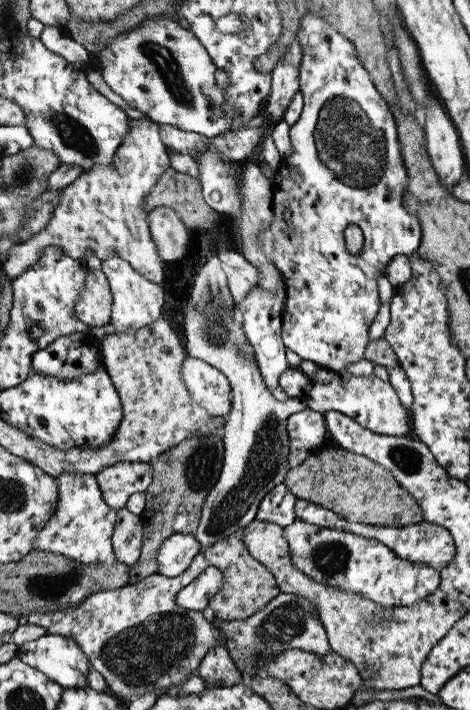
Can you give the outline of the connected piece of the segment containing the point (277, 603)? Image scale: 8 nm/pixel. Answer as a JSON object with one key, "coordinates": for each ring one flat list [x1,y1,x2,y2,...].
{"coordinates":[[279,594,273,602,269,602,265,608,261,608,257,614,253,614,245,620,219,620,209,606,203,610,203,616,217,630,221,630,221,634,227,638,229,656,241,674,241,680,233,682,233,684,243,684,243,674,253,676,253,678,257,674,263,674,263,670,269,662,273,662,277,656,281,656,283,652,289,652,293,648,311,652,311,654,319,654,319,656,333,654,333,648,329,646,327,630,325,630,323,622,319,620,315,604,297,594]]}

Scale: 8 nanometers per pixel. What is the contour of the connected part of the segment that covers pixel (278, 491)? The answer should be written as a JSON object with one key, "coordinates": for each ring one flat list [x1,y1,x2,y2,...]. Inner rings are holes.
{"coordinates":[[279,484,277,488,273,488,263,500,261,506,257,508,257,520,259,522,271,522,271,524,279,524,279,526,291,526,297,518,295,514,295,502,299,498,293,496,289,492,289,488,285,484]]}

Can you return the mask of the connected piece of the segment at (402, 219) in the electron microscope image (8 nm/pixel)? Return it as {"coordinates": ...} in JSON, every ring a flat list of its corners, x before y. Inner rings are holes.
{"coordinates":[[305,14,301,18,301,28,297,32,297,38,303,46,303,62,301,62,301,70,299,70,299,92,303,94,303,110,299,120,293,124,291,128,291,144,293,144,293,154,289,158,283,158,281,168,277,170,275,176,271,176,273,182,273,222,271,228,263,234,263,252,267,256,267,260,275,262,275,268,283,274,285,278,285,312,281,314,281,342,295,352,301,360,311,360,313,364,329,370,329,372,351,372,353,364,365,360,365,350,371,344,369,340,369,328,373,328,375,320,377,320,377,312,381,310,379,304,379,292,377,292,377,276,385,272,385,266,391,262,391,258,395,254,413,254,419,244,421,244,421,222,417,216,411,216,405,210,403,204,403,196,405,190,409,186,409,168,405,168,403,156,401,156,401,144,397,138,397,126,395,126,395,118,393,118,393,110,389,108,389,102,385,102,385,98,377,92,369,72,363,68,361,60,357,58,357,50,355,46,343,36,339,34,331,24,327,24,323,18,315,16,315,14],[349,224,357,224,363,230,363,250,359,256,353,256,347,252,345,248,345,228]]}

